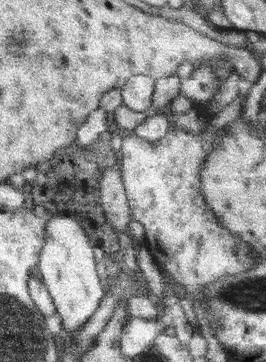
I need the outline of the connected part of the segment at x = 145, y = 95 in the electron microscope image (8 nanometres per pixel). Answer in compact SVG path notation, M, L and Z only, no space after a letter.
M133 75L123 88L124 104L137 112L152 112L156 93L155 77Z

